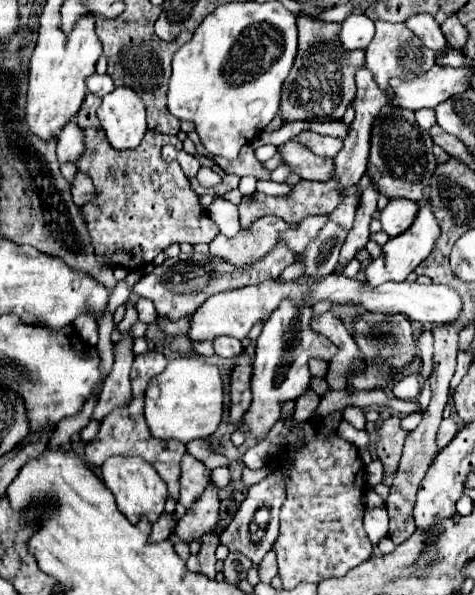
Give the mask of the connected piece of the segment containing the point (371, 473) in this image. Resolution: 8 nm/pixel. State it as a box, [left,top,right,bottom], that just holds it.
[365,459,383,488]

